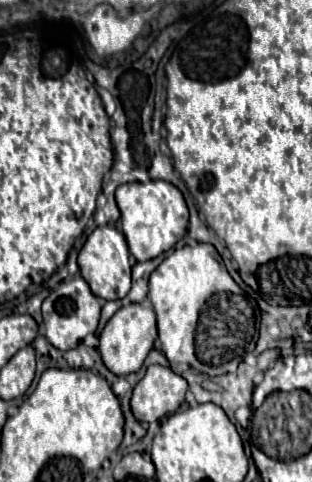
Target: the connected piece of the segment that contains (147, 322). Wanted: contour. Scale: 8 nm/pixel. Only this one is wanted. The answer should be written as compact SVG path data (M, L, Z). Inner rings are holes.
M130 303L126 307L120 307L114 317L106 323L102 335L100 335L100 345L98 351L102 355L104 365L114 373L114 375L128 375L136 373L150 349L154 347L158 333L156 333L156 313L148 303Z

